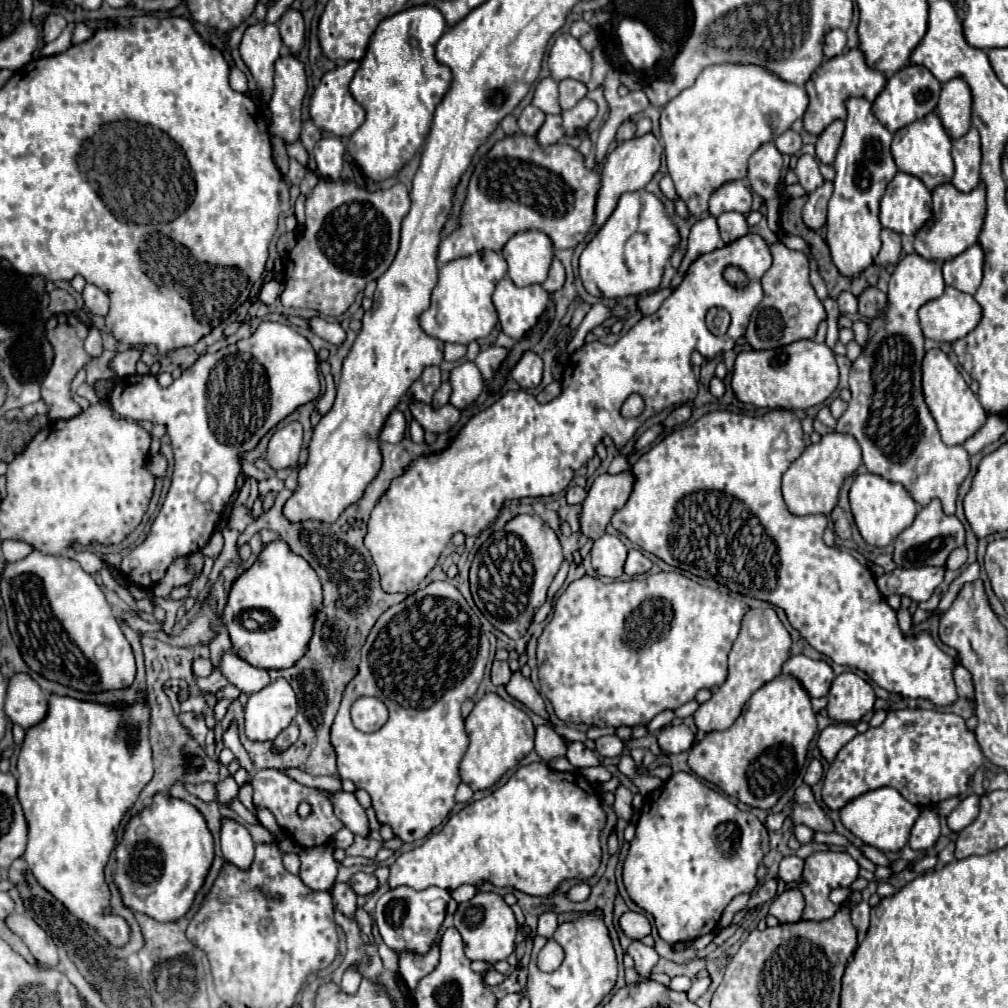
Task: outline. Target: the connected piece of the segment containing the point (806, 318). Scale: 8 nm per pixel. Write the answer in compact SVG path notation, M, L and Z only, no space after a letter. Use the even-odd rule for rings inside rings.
M776 242L770 246L772 250L772 266L762 276L762 288L764 298L760 306L752 312L748 330L744 334L746 342L754 350L766 350L766 348L780 348L786 344L792 344L796 340L810 340L816 334L816 326L826 318L822 302L816 298L816 292L810 284L810 262L804 252L790 250L782 242Z

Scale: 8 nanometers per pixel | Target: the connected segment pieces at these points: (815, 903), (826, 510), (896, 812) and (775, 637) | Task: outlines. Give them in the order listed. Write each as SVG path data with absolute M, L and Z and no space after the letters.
M814 852L806 858L806 866L804 866L804 874L802 874L804 882L786 884L786 889L798 888L806 900L806 908L804 908L804 920L824 920L830 918L836 912L836 904L830 902L830 892L834 888L840 886L850 886L856 878L858 878L858 862L848 854L848 852Z
M826 434L818 444L810 444L800 458L796 458L782 476L782 496L794 516L830 514L838 502L838 492L846 476L854 474L862 464L858 442L850 434Z
M878 788L870 790L854 800L850 800L842 810L840 810L840 820L842 824L856 834L864 844L874 846L882 852L898 852L906 846L908 834L916 818L920 816L920 810L910 804L898 790L894 788Z
M772 608L766 610L748 610L742 622L742 630L730 650L728 656L728 678L722 686L718 686L712 698L694 712L694 722L700 732L720 732L728 730L736 718L742 714L748 698L766 682L780 676L780 668L784 660L790 656L790 634L784 624L778 620Z

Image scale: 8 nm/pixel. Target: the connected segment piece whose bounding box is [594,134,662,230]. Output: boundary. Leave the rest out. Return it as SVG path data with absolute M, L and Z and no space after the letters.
M646 134L644 138L632 138L632 140L618 144L618 148L612 154L608 154L604 168L602 168L602 174L600 174L600 188L596 194L594 230L598 230L610 218L610 214L614 212L614 208L624 192L642 190L652 180L652 176L660 168L660 152L662 152L660 142L652 134Z

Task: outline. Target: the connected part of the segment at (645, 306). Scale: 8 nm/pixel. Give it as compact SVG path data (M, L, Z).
M664 288L664 290L656 290L656 292L648 294L646 298L638 300L638 308L642 308L644 314L654 314L654 312L660 308L660 304L664 302L664 298L670 296L670 292L672 292L672 290L668 290L668 288Z

